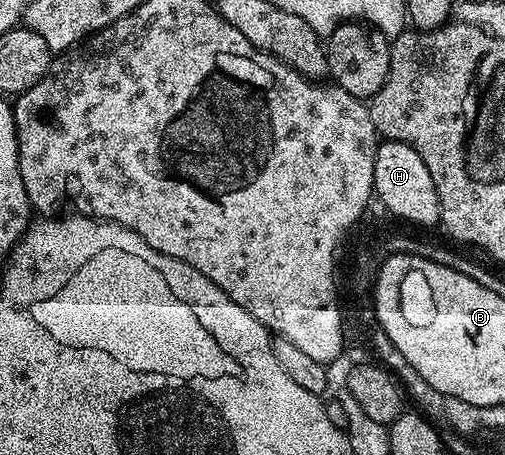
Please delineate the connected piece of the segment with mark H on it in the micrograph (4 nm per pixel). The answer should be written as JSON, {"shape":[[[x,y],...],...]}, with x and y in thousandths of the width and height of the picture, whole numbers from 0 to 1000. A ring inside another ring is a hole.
{"shape":[[[750,312],[741,347],[741,429],[788,481],[851,499],[875,479],[863,407],[855,407],[848,363],[832,354],[832,336],[824,336],[824,327],[798,314]]]}

